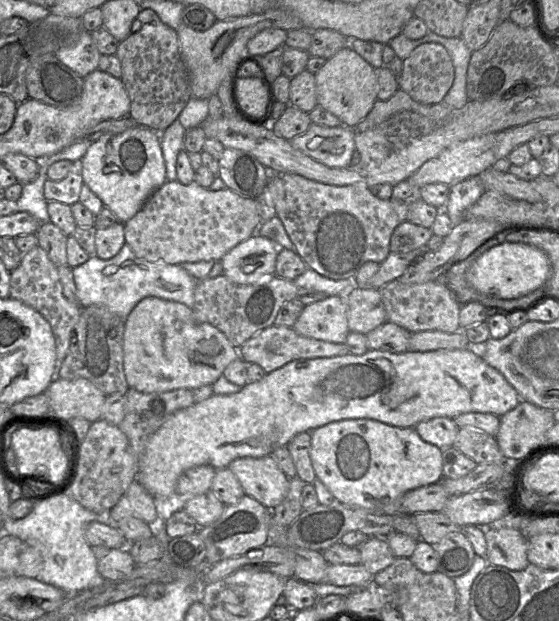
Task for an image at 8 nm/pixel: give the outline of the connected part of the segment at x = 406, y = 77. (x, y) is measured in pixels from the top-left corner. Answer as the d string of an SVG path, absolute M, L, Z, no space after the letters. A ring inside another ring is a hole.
M439 43L421 44L403 60L403 70L397 81L399 89L405 91L413 100L425 105L440 103L454 81L451 56L447 49Z

